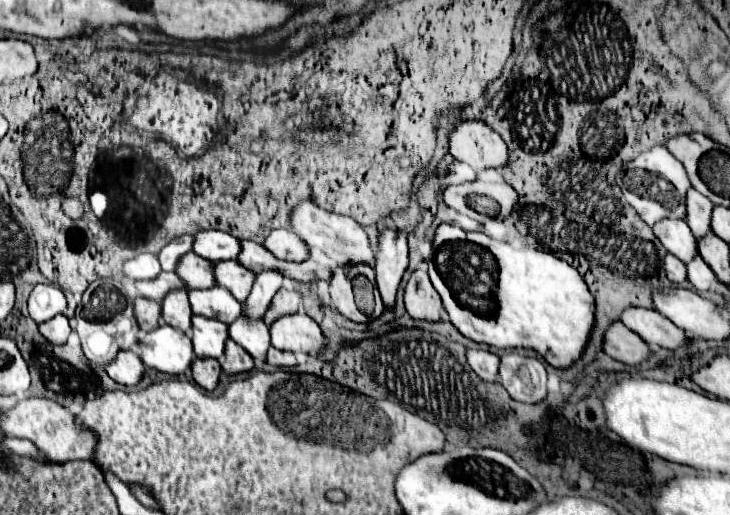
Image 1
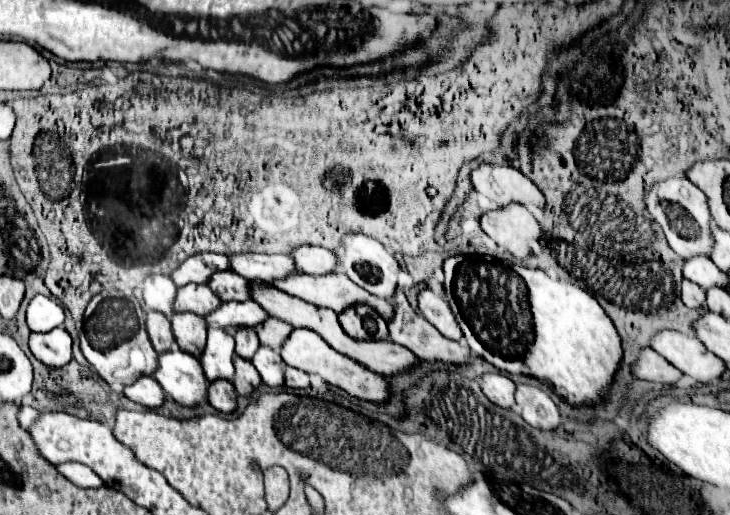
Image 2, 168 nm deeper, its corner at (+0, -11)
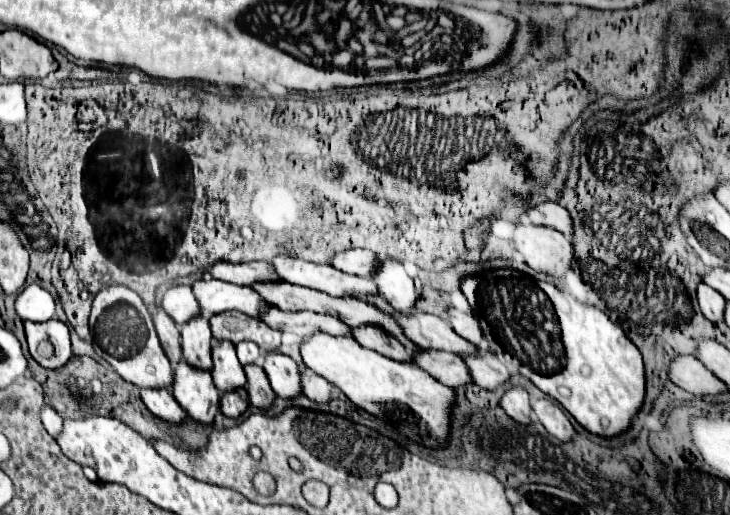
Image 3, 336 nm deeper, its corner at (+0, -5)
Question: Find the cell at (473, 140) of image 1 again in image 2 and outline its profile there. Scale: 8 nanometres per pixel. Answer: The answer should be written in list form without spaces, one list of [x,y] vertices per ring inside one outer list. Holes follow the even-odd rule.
[[[481,162],[471,170],[471,184],[477,192],[485,194],[495,204],[527,202],[529,206],[543,208],[545,198],[539,188],[513,166]]]

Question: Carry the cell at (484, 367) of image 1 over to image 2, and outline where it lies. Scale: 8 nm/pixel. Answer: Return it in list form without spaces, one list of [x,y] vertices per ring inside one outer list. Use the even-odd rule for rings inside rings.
[[[501,372],[481,376],[483,394],[501,408],[511,408],[515,404],[515,382]]]

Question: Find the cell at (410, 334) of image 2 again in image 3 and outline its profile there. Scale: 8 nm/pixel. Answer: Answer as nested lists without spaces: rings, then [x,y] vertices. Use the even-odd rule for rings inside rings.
[[[481,350],[479,356],[461,356],[461,358],[467,362],[475,384],[481,386],[483,390],[495,390],[501,384],[509,382],[509,378],[511,378],[511,372],[507,370],[507,366],[501,364],[487,350]]]

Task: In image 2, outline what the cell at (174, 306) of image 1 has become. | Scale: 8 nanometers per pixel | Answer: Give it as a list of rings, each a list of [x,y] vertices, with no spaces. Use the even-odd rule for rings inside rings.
[[[175,312],[171,316],[171,328],[175,342],[179,344],[181,350],[191,352],[193,356],[201,354],[201,350],[205,348],[205,332],[207,332],[207,324],[201,316],[193,312]]]

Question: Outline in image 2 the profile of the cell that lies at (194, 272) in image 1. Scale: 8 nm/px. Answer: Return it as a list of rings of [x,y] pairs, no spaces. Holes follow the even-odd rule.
[[[231,270],[229,272],[215,272],[209,278],[207,286],[223,302],[227,302],[227,300],[237,300],[237,302],[249,300],[249,280],[241,278],[239,274],[231,272]]]

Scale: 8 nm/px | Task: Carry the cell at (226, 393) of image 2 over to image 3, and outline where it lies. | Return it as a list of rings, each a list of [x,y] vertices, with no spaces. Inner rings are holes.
[[[233,390],[221,396],[221,412],[227,418],[239,418],[247,410],[247,406],[249,406],[247,390]]]

